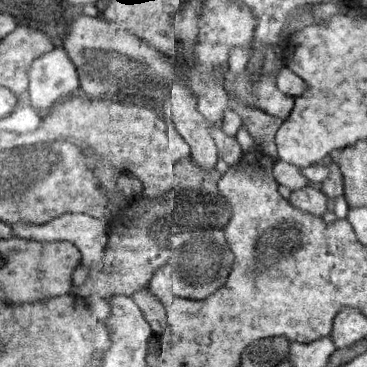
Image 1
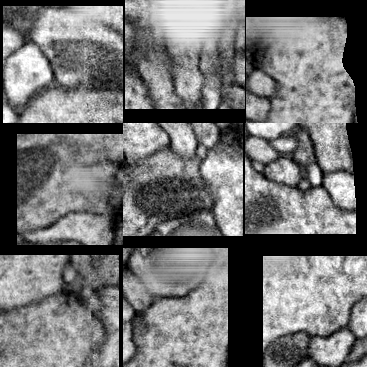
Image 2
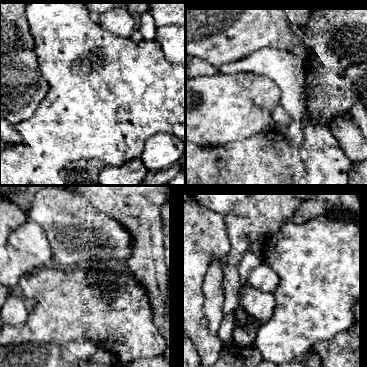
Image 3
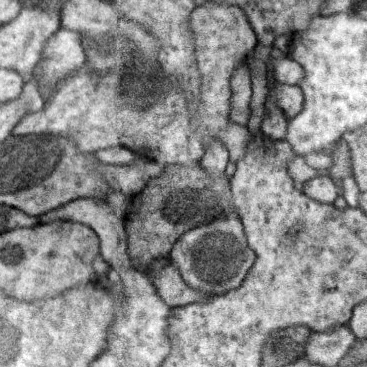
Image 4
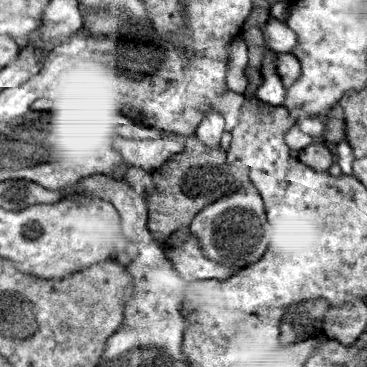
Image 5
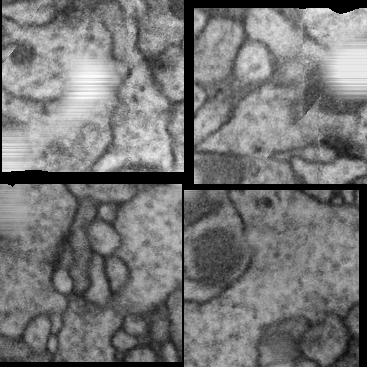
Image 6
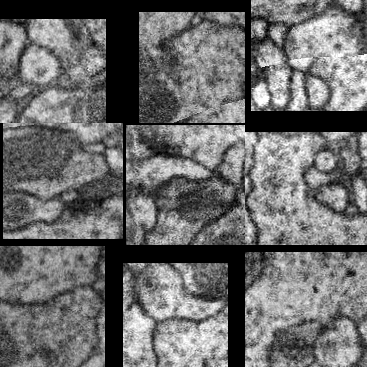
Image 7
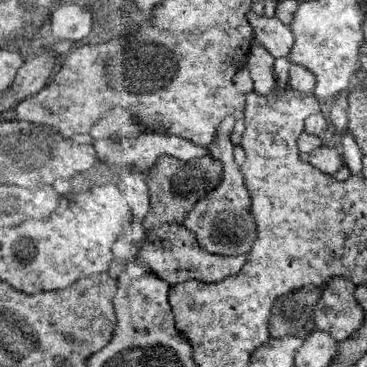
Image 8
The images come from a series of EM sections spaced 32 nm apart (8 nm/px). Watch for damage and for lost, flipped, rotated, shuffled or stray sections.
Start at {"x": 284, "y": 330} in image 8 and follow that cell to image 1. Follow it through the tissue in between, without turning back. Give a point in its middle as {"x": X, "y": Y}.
{"x": 264, "y": 356}

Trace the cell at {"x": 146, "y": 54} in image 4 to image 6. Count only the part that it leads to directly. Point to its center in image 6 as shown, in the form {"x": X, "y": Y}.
{"x": 297, "y": 56}

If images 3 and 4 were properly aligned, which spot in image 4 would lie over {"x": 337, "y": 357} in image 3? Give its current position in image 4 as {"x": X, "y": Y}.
{"x": 366, "y": 148}

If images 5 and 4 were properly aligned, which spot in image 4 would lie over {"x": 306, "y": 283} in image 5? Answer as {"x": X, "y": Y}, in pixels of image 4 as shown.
{"x": 287, "y": 308}

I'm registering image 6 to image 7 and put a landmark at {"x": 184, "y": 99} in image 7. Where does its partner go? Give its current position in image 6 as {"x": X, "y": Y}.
{"x": 4, "y": 253}

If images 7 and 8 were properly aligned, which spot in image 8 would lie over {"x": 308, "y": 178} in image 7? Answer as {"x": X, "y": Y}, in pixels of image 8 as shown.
{"x": 300, "y": 143}

